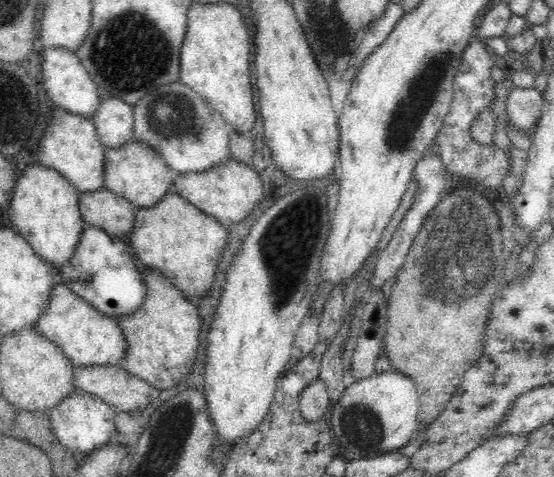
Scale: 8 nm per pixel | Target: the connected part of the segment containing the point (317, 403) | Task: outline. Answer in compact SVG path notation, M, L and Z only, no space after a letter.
M318 378L302 390L298 410L306 422L315 422L328 416L331 403L327 386Z

